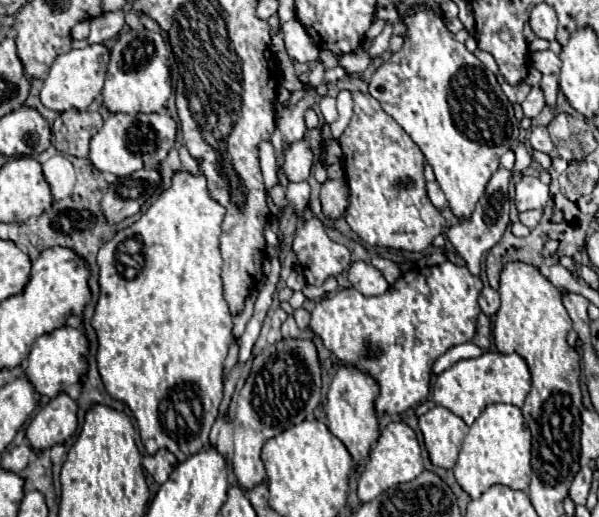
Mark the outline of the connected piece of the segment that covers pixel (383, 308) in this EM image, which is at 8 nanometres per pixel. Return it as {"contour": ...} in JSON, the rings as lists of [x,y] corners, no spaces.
{"contour":[[[444,261],[434,267],[406,271],[384,295],[366,297],[354,287],[328,295],[320,303],[316,303],[310,327],[318,337],[322,337],[324,345],[338,357],[340,363],[350,363],[378,381],[380,395],[376,399],[376,411],[398,415],[428,397],[434,361],[450,347],[472,341],[476,331],[476,317],[480,313],[476,301],[480,291],[480,277],[472,275],[466,265],[454,265],[452,261]]]}

